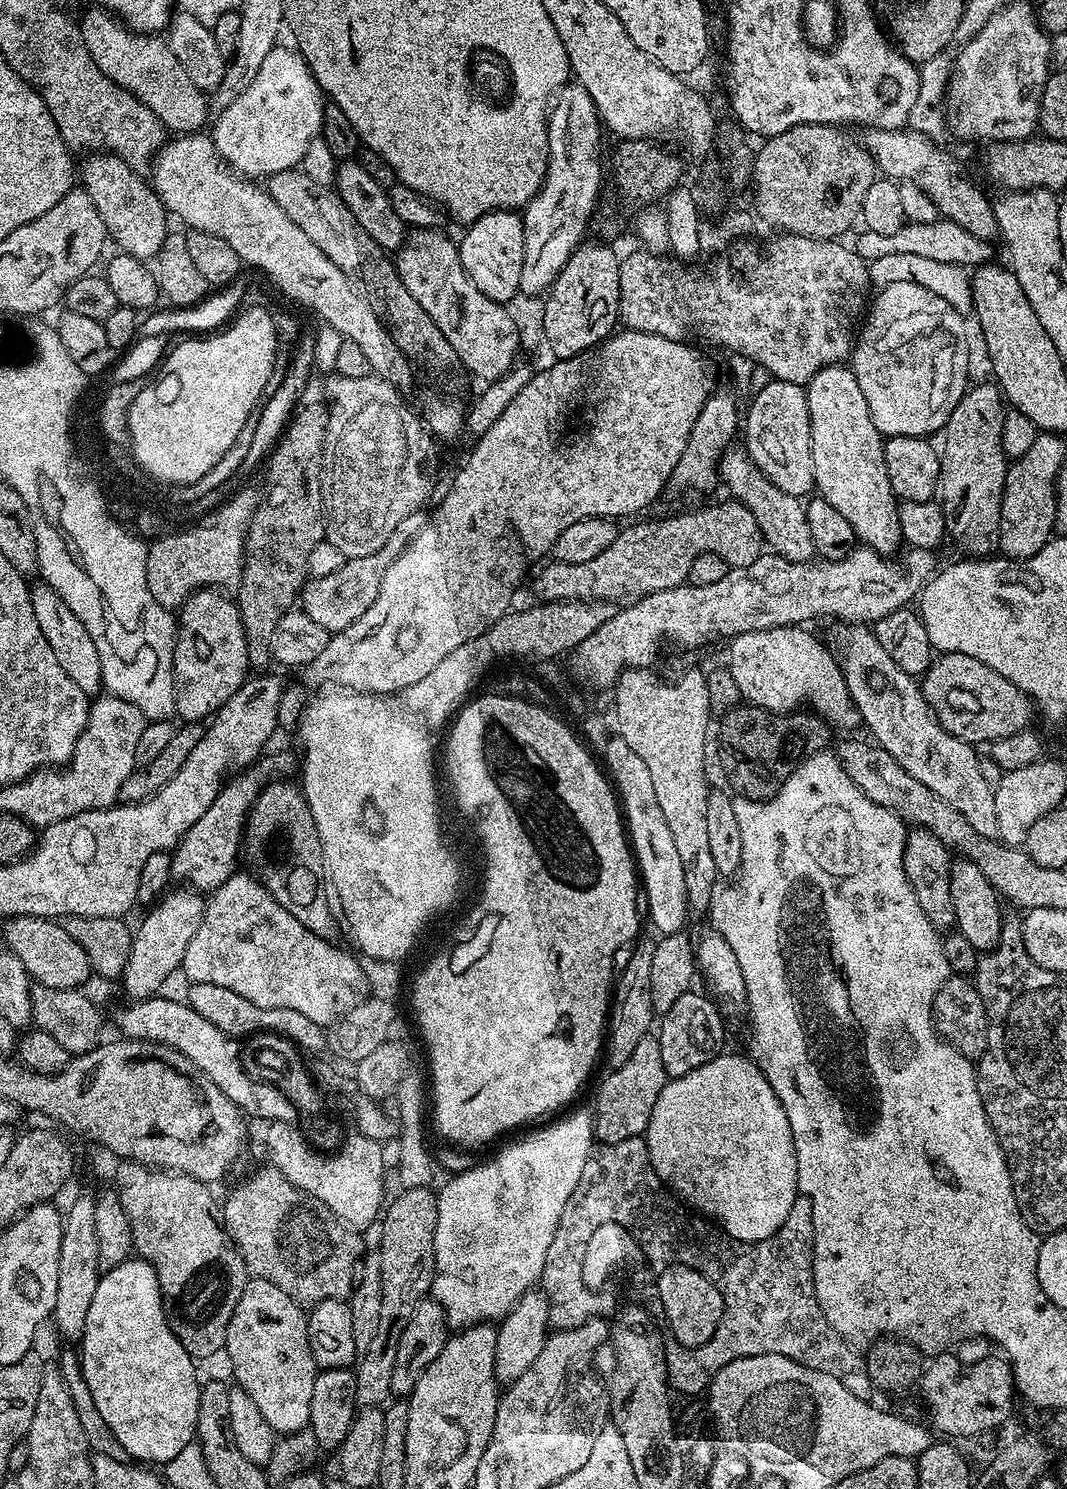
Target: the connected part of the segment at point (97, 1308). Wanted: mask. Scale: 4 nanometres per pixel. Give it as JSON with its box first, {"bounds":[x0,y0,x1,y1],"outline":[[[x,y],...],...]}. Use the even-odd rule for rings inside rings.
{"bounds":[78,1258,202,1466],"outline":[[[129,1258],[123,1260],[118,1266],[107,1269],[101,1275],[98,1290],[94,1290],[94,1298],[90,1301],[90,1310],[86,1313],[86,1330],[78,1342],[78,1351],[82,1374],[86,1378],[86,1386],[90,1386],[90,1394],[94,1394],[94,1403],[98,1405],[98,1411],[101,1412],[102,1419],[106,1421],[106,1426],[110,1426],[110,1430],[114,1430],[114,1438],[118,1438],[118,1442],[122,1442],[122,1450],[126,1450],[129,1458],[136,1462],[143,1462],[148,1466],[163,1466],[168,1464],[170,1458],[174,1458],[187,1444],[196,1440],[198,1398],[202,1387],[202,1380],[196,1377],[198,1364],[186,1350],[186,1346],[182,1346],[182,1342],[178,1342],[174,1330],[168,1325],[168,1312],[164,1308],[162,1290],[158,1286],[158,1274],[148,1261]]]}

